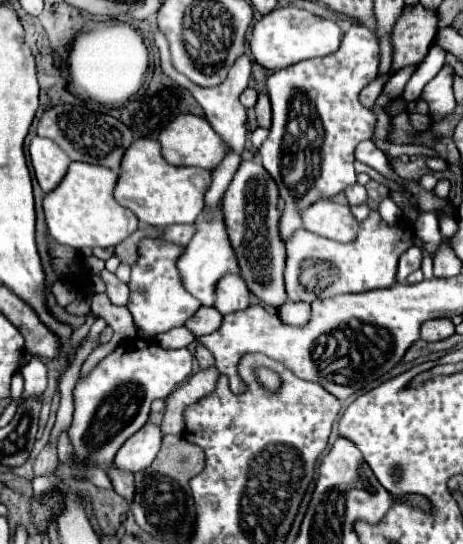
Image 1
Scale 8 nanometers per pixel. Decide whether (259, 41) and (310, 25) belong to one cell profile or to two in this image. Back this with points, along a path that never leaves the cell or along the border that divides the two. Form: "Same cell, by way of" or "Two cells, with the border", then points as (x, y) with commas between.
Same cell, by way of (273, 28), (312, 30)

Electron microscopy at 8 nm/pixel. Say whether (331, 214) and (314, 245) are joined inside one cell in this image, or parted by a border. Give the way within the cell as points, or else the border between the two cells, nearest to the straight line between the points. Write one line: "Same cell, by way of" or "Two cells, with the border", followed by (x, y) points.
Two cells, with the border (303, 227), (324, 238), (341, 243), (350, 243), (357, 240), (359, 223)

